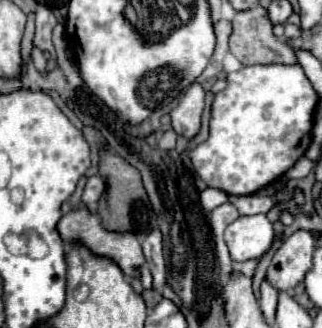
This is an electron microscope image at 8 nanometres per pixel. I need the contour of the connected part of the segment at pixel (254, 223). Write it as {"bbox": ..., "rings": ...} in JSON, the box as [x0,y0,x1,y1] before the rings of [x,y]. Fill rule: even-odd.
{"bbox":[224,215,274,261],"rings":[[[242,215],[226,227],[224,241],[234,261],[262,257],[274,239],[272,223],[266,215]]]}

